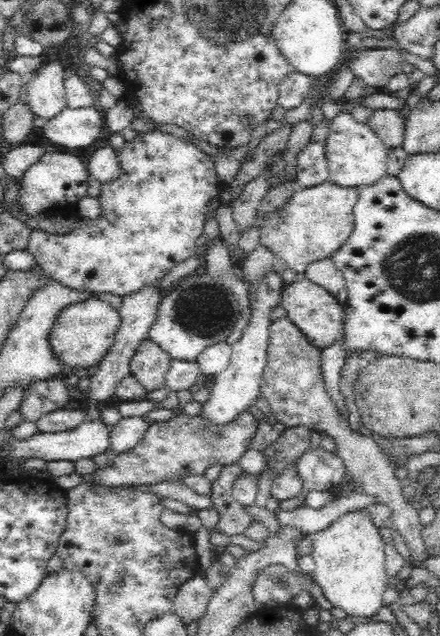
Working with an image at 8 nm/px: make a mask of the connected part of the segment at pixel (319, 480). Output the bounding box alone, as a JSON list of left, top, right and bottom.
[272,449,346,514]

